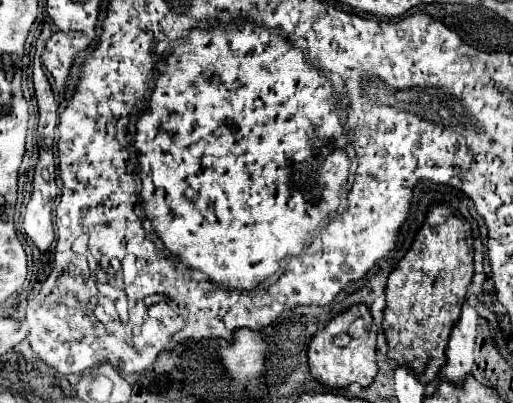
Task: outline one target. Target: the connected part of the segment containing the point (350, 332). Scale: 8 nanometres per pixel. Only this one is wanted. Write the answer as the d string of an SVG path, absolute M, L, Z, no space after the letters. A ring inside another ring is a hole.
M352 305L348 311L334 317L322 331L318 331L308 347L308 365L312 375L328 387L346 387L348 383L360 383L368 387L376 377L376 337L378 329L374 325L368 305Z

